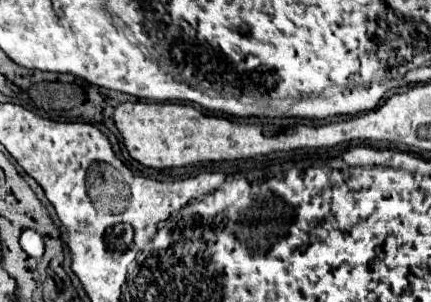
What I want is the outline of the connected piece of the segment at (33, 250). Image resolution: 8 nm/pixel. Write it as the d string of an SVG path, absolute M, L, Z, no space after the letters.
M26 229L20 235L20 247L24 249L24 253L28 253L34 259L40 259L42 253L44 253L44 243L42 243L40 235L36 231L32 231L32 229Z

